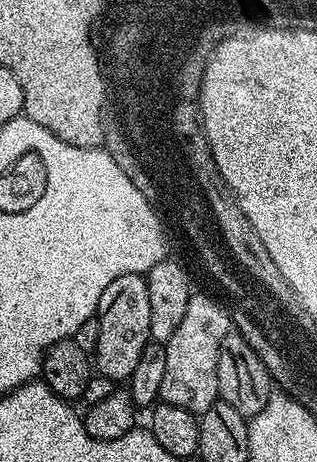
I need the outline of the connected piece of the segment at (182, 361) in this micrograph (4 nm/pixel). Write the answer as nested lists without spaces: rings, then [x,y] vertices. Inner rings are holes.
[[[207,292],[193,293],[190,304],[186,304],[186,316],[182,316],[182,324],[174,331],[174,336],[166,344],[166,373],[162,379],[160,402],[169,402],[178,408],[186,408],[191,414],[202,415],[210,404],[219,398],[218,356],[222,348],[222,340],[230,333],[229,312],[212,294]]]

